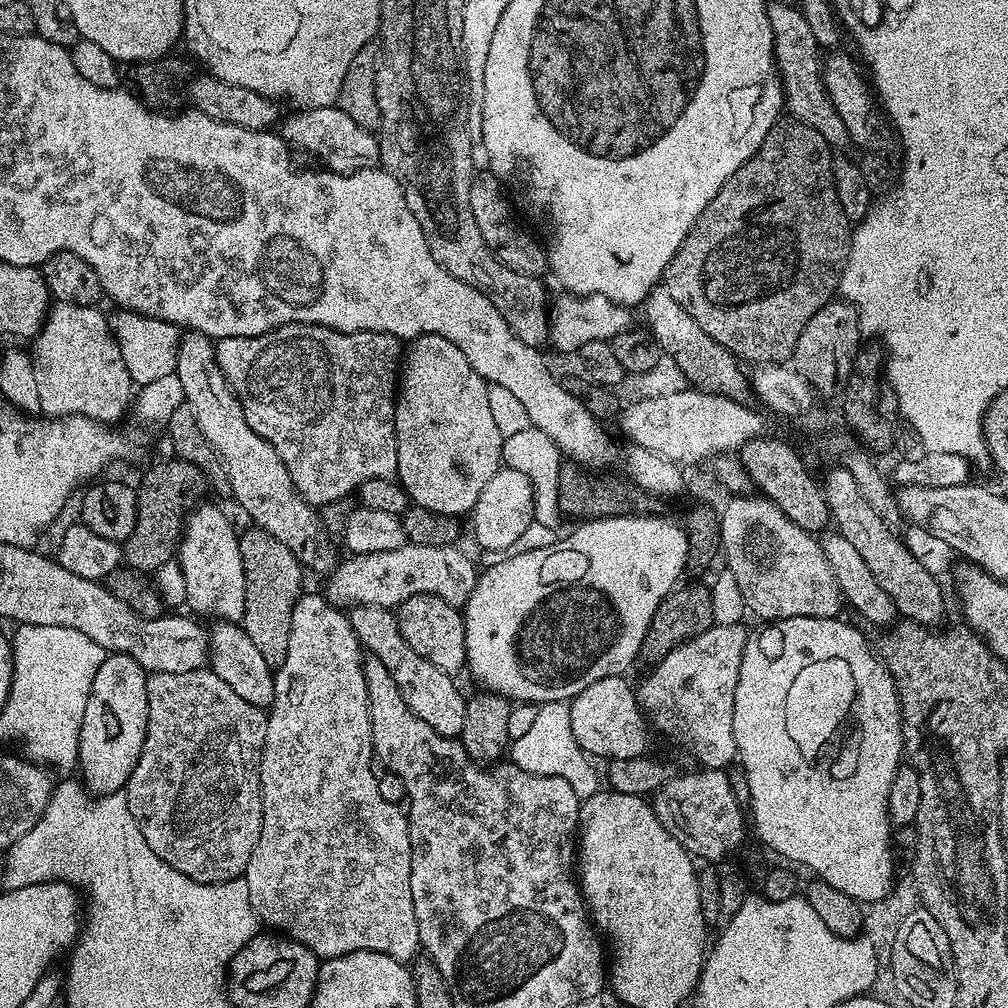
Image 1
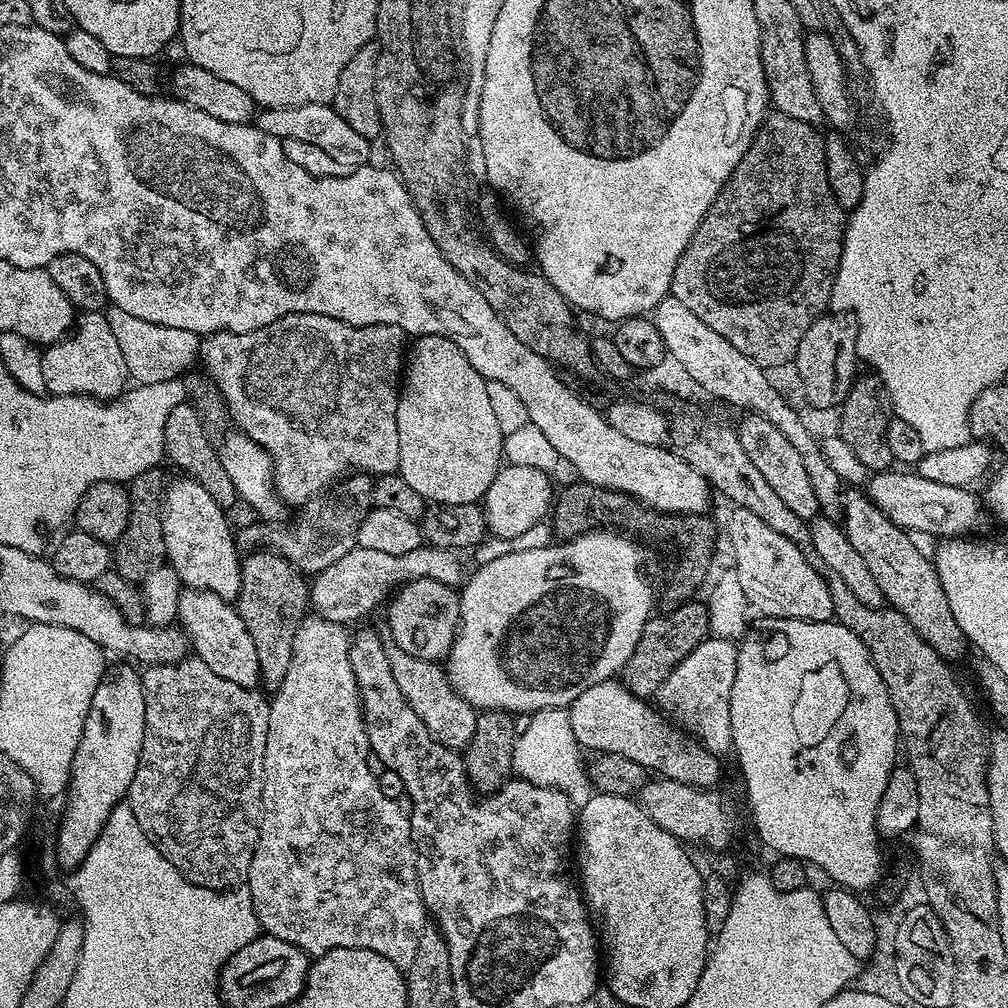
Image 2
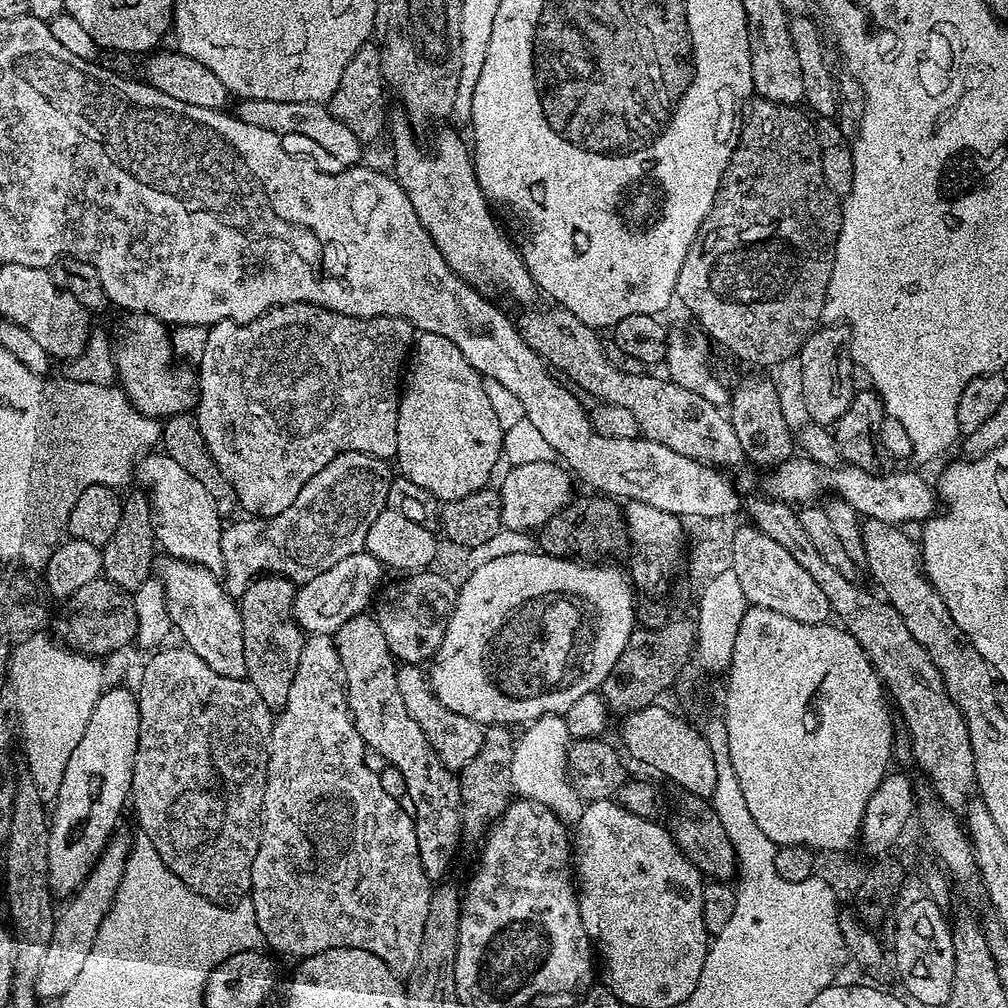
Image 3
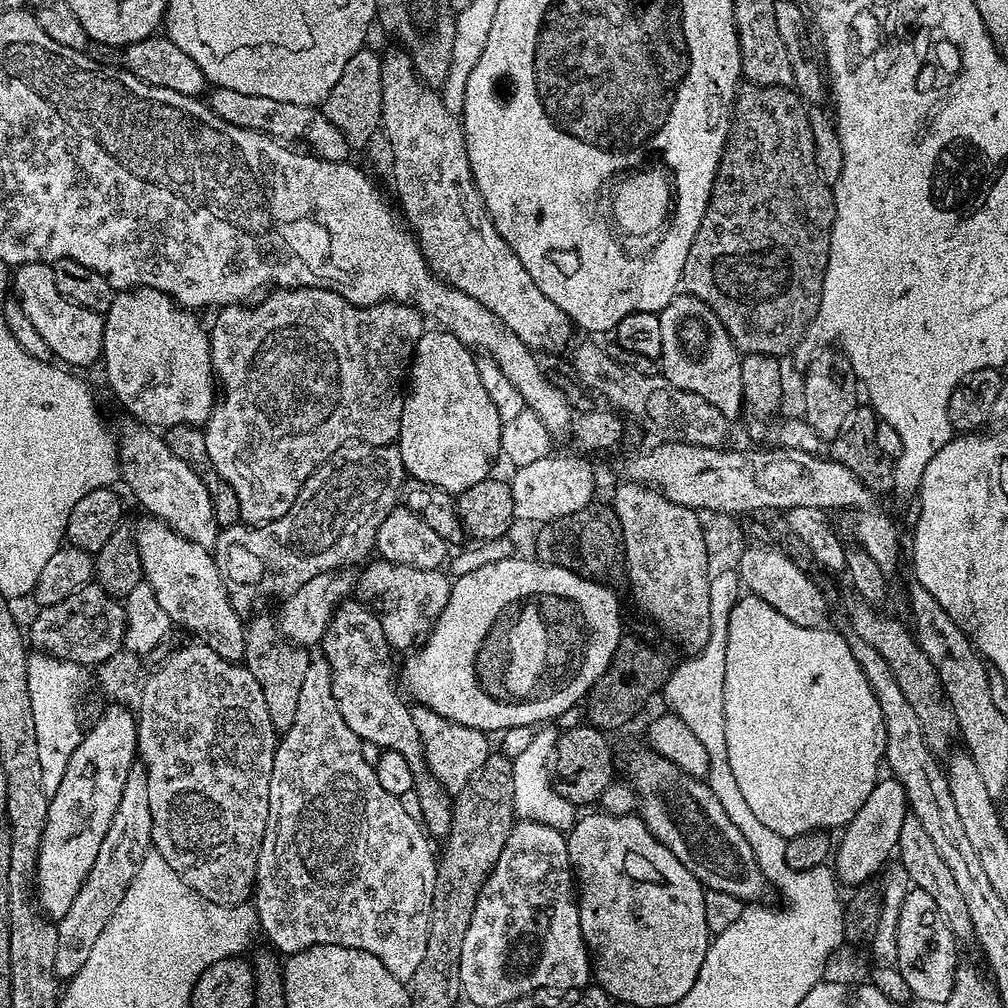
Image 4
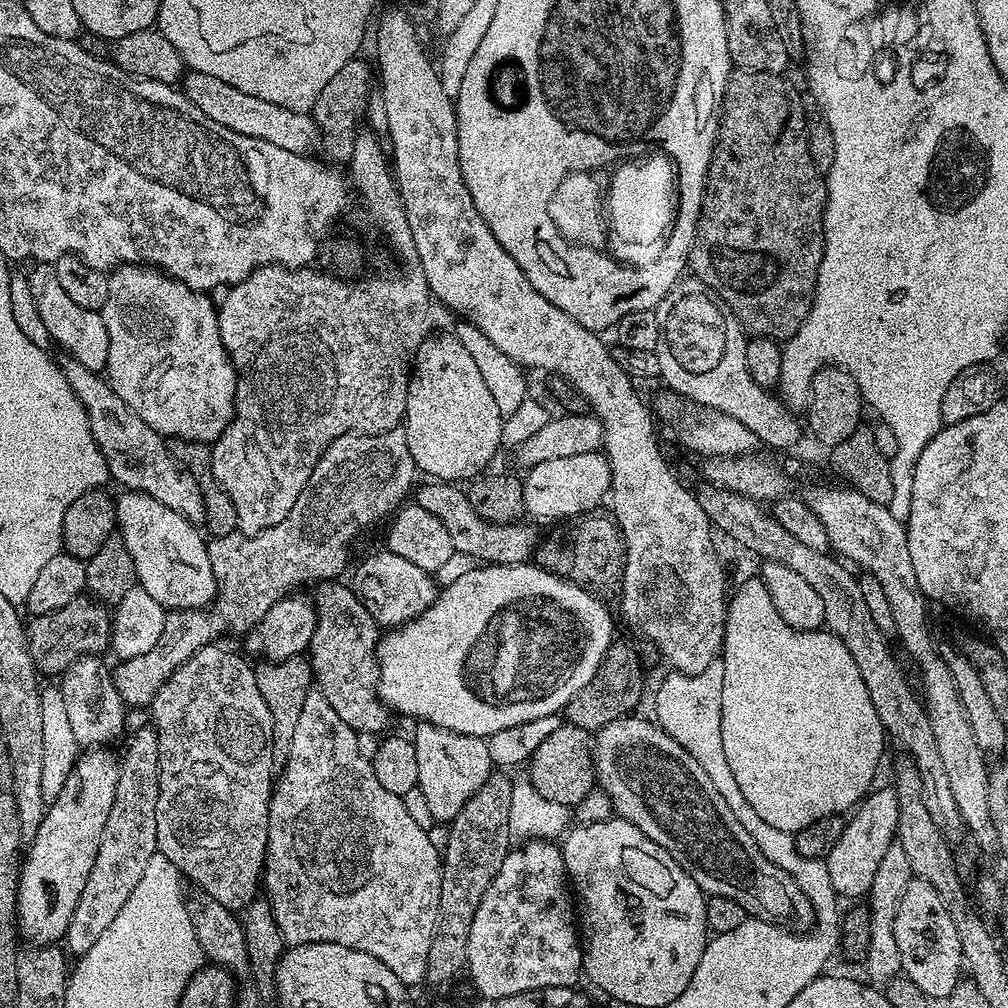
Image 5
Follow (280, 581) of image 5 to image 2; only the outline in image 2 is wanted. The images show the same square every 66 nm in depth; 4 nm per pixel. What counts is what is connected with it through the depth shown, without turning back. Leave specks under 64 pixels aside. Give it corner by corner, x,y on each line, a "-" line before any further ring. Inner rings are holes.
368,474
345,475
343,479
321,492
313,500
307,500
305,504
299,505
297,512
300,513
297,514
296,521
293,524
288,524
289,522
255,522
256,524
242,529
241,532
239,529
239,543
241,545
253,544
251,547
256,550
271,549
277,556
286,557
302,574
315,574
326,570
326,566
330,566
330,562
338,562
338,558
344,557
345,554
350,554
350,550
358,547
356,543
358,530
362,526
366,514
372,511
374,507
372,503
373,483
373,477

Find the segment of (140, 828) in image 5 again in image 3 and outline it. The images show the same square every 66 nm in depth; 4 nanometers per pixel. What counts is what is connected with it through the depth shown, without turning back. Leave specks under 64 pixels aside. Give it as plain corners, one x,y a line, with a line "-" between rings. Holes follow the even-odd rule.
121,834
113,835
104,847
104,853
98,858
96,867
84,879
84,884
71,897
72,900
63,909
59,909
54,926
54,934
50,934
50,942
46,955
38,966
36,979
36,995
41,1001
58,999
70,990
70,985
78,979
78,973
86,963
90,950
94,950
94,938
98,938
98,930
110,906
116,900
116,891
122,882
122,874
126,870
130,840

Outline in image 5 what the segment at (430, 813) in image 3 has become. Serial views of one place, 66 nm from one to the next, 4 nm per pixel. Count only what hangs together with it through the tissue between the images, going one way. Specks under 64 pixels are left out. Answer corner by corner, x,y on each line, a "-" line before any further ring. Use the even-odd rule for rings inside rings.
320,582
315,585
316,629
306,653
312,666
314,684
324,693
326,702
334,706
338,718
356,729
357,733
383,733
390,709
378,691
380,663
376,660
376,644
382,629
351,587
340,583

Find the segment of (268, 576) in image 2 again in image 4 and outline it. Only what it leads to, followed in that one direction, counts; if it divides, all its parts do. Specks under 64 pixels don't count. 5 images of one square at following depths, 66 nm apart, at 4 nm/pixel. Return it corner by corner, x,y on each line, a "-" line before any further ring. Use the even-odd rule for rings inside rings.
253,615
247,621
244,630
244,667
254,674
258,686
262,686
262,698
266,698
266,710
270,714
270,722
276,727
277,733
283,734
290,730
290,722
294,722
294,710
298,710
298,693
302,690
302,681
306,679
306,666
310,659
309,649
299,644
293,644
280,632
280,626
275,615

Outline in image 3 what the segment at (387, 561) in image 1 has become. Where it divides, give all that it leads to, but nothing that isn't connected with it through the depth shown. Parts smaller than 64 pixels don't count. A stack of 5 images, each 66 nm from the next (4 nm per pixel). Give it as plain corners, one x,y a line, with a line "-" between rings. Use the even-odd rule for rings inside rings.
362,551
358,554
350,554
350,558
342,558
342,562
337,562
336,565
330,566
330,570
318,574
318,578
310,578
310,582
297,587
294,598
296,625
305,634
332,636
350,618
369,611
385,579
384,575
386,575
384,565
369,552

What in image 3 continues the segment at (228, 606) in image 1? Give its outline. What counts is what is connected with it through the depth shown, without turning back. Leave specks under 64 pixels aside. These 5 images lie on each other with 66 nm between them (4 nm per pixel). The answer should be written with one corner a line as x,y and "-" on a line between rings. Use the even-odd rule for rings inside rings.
153,450
148,455
141,457
135,467
135,483
146,493
149,502
152,503
152,514
154,517
154,527
156,538
161,549
166,548
173,559
188,560
192,564
201,564
206,570
217,574
223,573
224,562
222,560
222,518
218,510
214,510
214,502
210,499
210,494
202,487
202,482
194,478
174,458
170,458
163,450

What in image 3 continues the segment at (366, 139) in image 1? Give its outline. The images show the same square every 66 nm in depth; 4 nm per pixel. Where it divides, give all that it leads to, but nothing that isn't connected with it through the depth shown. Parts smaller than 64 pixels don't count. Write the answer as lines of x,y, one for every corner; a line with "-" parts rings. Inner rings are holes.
258,98
257,100
240,100
237,105
237,108
234,108
234,114
242,122
250,122
250,126
262,126
262,130
270,130
282,138
301,136
304,140
313,140
330,159
337,160
340,163
337,165
356,166
361,163
360,148
362,148
362,141
348,127
342,126
342,122
338,122
338,118
324,104
311,104
310,102
270,102
266,98

